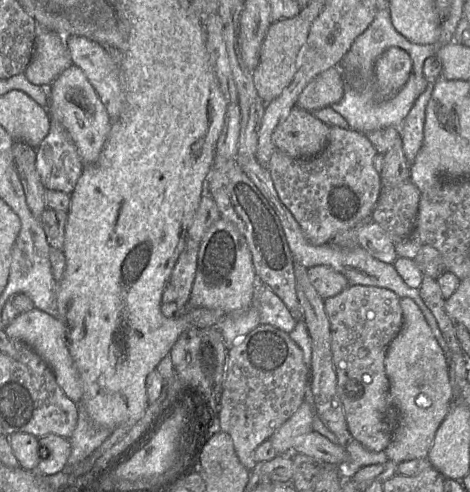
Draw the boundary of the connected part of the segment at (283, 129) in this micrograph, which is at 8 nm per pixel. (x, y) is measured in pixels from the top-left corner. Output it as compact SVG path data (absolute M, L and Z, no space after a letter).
M294 106L275 128L272 141L277 149L295 158L319 155L329 140L329 126L311 112Z

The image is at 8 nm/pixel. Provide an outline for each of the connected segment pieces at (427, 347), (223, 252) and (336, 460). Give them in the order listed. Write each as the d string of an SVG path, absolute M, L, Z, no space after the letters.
M400 298L402 328L387 348L384 365L390 398L399 411L399 425L384 452L397 464L427 458L434 436L452 408L452 386L445 354L423 313L410 298Z
M220 217L200 242L189 309L220 310L225 315L244 312L252 305L255 277L251 253L245 238L233 223Z
M315 430L295 440L292 453L295 452L310 456L322 463L334 465L342 465L348 460L345 447L333 444Z

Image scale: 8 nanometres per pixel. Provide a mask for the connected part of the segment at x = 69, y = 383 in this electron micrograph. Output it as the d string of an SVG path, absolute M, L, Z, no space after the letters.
M33 308L17 314L14 320L5 327L5 332L8 338L26 343L43 358L53 371L58 385L70 400L76 404L81 400L83 384L67 346L64 326L57 318Z

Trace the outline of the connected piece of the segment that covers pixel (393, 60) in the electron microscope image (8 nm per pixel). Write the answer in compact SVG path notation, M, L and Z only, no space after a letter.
M391 47L375 64L375 94L384 101L394 96L407 82L413 69L413 62L405 50Z

